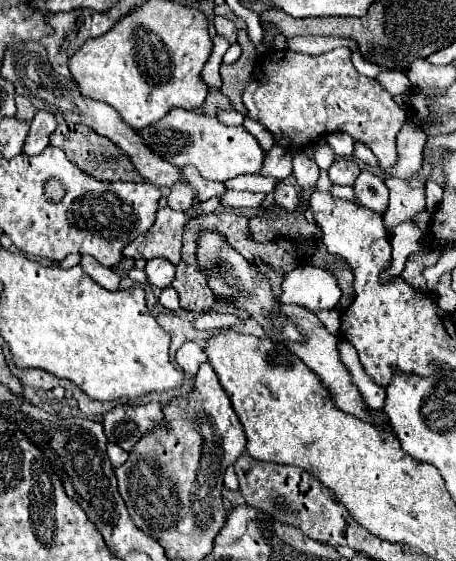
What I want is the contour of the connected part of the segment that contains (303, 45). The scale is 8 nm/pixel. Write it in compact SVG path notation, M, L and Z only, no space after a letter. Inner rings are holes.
M297 36L297 38L287 38L287 50L301 52L301 54L323 54L329 50L335 50L339 46L347 46L351 52L357 50L357 42L351 38L335 38L335 36Z

